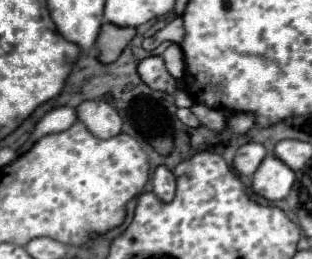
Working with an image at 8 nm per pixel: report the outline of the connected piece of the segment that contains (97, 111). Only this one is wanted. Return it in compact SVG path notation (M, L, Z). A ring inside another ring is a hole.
M111 98L85 100L77 106L77 118L95 138L113 138L121 132L121 116L111 104Z

